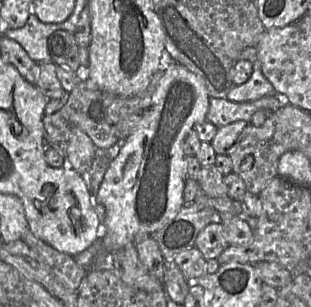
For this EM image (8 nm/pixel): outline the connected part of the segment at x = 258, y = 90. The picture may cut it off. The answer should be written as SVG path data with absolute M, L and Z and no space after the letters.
M259 60L253 61L253 72L244 84L234 85L227 95L233 102L251 102L266 96L276 96L277 91L262 73Z

